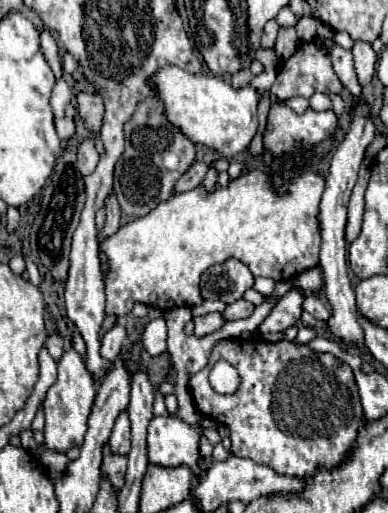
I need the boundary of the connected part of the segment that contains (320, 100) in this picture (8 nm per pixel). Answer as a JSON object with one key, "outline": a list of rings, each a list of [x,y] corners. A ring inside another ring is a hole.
{"outline":[[[313,94],[311,98],[309,98],[309,102],[311,102],[311,108],[313,110],[327,110],[327,108],[331,108],[331,98],[327,96],[327,94]]]}

